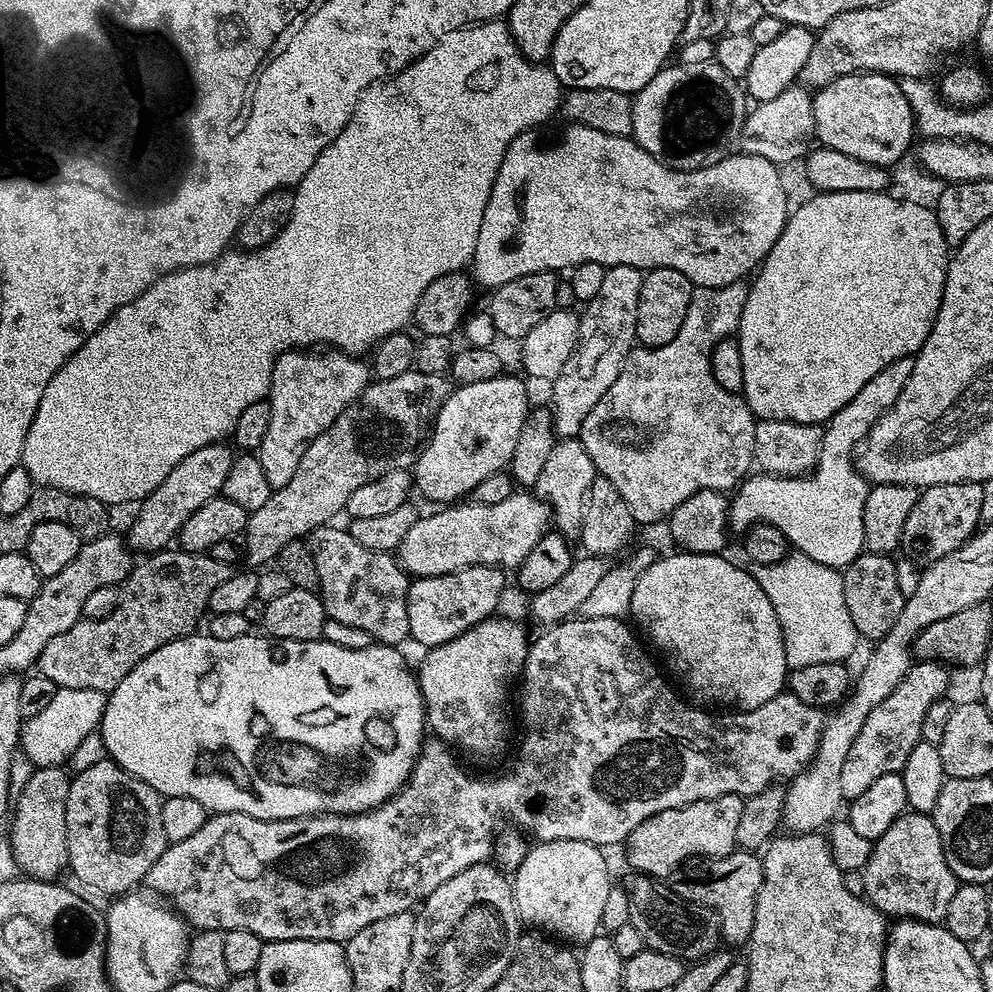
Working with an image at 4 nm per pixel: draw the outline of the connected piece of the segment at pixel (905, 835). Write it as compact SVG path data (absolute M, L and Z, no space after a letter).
M911 810L905 811L886 834L874 841L870 858L862 871L863 895L885 917L925 920L928 924L943 921L946 906L958 883L946 862L944 843L931 815Z

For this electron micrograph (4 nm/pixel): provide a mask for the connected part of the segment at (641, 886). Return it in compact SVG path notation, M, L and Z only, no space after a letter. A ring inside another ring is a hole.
M632 872L622 880L626 898L630 898L630 923L638 926L645 948L653 948L685 962L703 960L721 943L718 918L700 904L675 895L673 889L664 884L667 883L663 879L643 876L640 872Z

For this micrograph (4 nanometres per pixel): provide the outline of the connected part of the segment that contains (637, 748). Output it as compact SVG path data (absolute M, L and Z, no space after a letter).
M589 616L569 618L545 627L541 631L544 633L537 640L535 637L531 641L522 679L518 684L520 716L524 719L524 737L520 740L520 753L517 754L516 761L513 762L509 772L504 772L501 776L476 776L473 780L468 780L463 766L452 757L453 749L439 738L428 738L420 749L420 757L416 759L416 766L408 777L407 785L379 808L372 808L368 812L357 812L354 816L325 814L289 820L263 820L241 812L217 812L209 815L207 822L191 838L168 845L162 858L158 858L158 862L154 862L154 866L150 866L150 870L144 875L143 883L147 891L167 901L196 930L215 928L223 933L230 930L250 930L250 934L258 934L258 938L262 938L265 942L270 940L347 942L351 936L358 934L358 930L362 930L362 926L370 926L370 922L378 922L378 918L390 918L390 914L415 909L425 896L438 890L442 882L454 878L454 874L462 874L462 870L470 866L485 863L494 852L496 819L499 818L500 812L504 816L509 816L517 824L513 825L521 833L529 837L536 836L532 838L540 842L577 840L597 846L623 845L628 835L638 830L638 826L642 826L646 818L662 810L686 806L690 802L699 800L718 798L722 794L734 794L747 798L766 790L766 786L771 784L791 781L793 776L812 763L826 723L825 713L821 709L806 706L806 702L802 702L787 690L781 692L779 696L770 698L766 706L758 706L749 712L728 710L723 713L725 716L711 716L700 708L691 708L686 701L680 700L679 694L664 681L664 676L656 669L655 662L644 653L643 646L636 641L637 633L635 631L632 633L624 623L623 619L615 620L614 618L590 618Z

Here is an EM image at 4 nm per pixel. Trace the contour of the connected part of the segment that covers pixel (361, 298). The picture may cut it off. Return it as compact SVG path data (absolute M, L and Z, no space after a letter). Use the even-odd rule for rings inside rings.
M500 18L469 24L468 27L459 28L458 30L450 30L450 34L443 36L429 52L422 54L414 63L406 65L401 72L369 86L358 98L358 102L354 106L354 114L350 114L350 118L346 122L346 126L342 126L338 138L334 138L334 142L330 142L330 146L326 146L326 150L322 150L322 154L318 154L314 166L310 166L310 170L306 170L306 174L301 178L300 183L295 185L292 192L294 210L290 214L290 222L286 222L282 234L278 234L278 238L274 238L274 242L255 250L235 250L236 252L226 250L217 260L211 260L208 264L199 264L193 268L180 268L176 272L159 276L146 291L138 294L138 298L134 298L134 302L126 302L126 306L122 306L117 312L110 314L110 318L106 318L106 322L102 322L102 326L98 330L94 330L94 334L90 334L90 338L86 338L84 345L61 366L58 374L54 374L54 378L50 378L50 386L46 386L46 390L42 394L42 402L38 402L38 414L34 414L34 422L30 422L30 430L26 434L26 442L24 443L22 467L30 474L33 485L57 488L58 490L66 490L90 498L98 498L98 502L109 506L128 504L131 500L133 502L142 501L158 486L162 486L162 482L166 482L166 474L170 474L170 470L174 470L174 466L178 466L178 462L182 462L182 458L194 454L194 450L202 450L202 446L218 444L225 438L231 437L242 410L246 410L248 406L254 406L254 402L265 399L268 393L271 392L272 371L282 353L293 350L308 350L313 346L327 346L329 349L347 352L350 356L359 357L361 354L371 353L382 338L407 329L409 327L407 324L411 325L413 323L418 298L422 298L422 290L426 290L426 286L430 286L430 282L434 282L436 278L442 278L451 272L459 272L471 265L474 246L478 242L478 230L482 226L482 214L486 214L486 202L490 202L490 190L494 186L494 178L498 178L498 166L502 166L502 158L506 158L506 150L510 146L510 142L514 142L514 138L518 138L524 132L533 131L537 127L535 124L546 123L555 112L557 115L561 108L562 86L558 82L558 78L543 63L533 62L524 57L520 52L520 47L512 41L507 23Z

